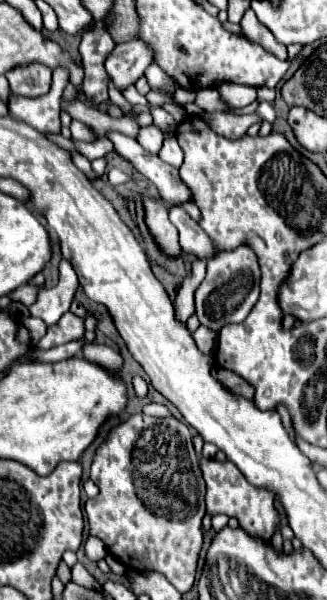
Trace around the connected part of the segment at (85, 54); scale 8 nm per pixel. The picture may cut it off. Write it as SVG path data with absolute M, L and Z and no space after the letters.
M96 22L96 26L90 32L82 34L82 42L78 46L82 68L84 68L84 82L82 90L92 102L104 102L108 100L108 72L104 70L104 60L112 52L112 46L116 46L110 38L110 34L104 30L104 22Z

